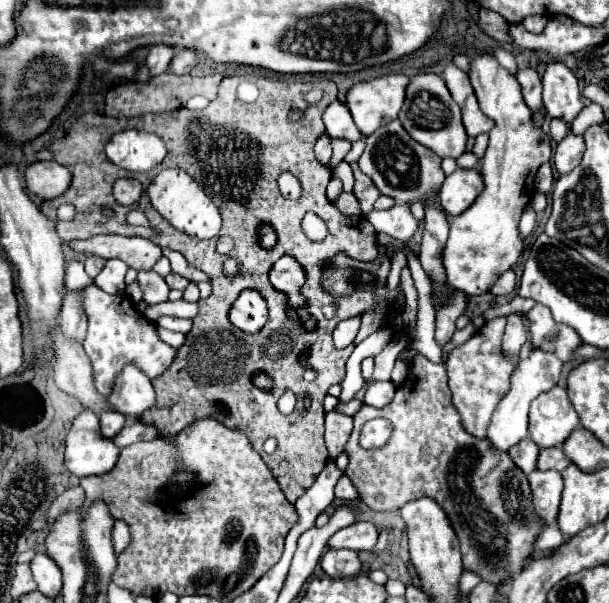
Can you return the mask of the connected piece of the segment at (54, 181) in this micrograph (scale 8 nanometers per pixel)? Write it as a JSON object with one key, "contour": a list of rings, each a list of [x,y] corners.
{"contour":[[[38,161],[26,169],[28,191],[40,199],[54,199],[62,195],[72,183],[72,173],[56,161]]]}

